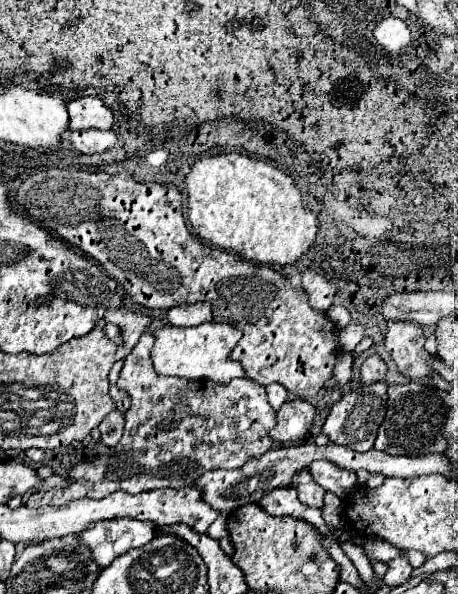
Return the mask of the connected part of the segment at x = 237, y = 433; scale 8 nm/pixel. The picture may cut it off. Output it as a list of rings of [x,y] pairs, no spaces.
[[[145,332],[141,336],[141,340],[137,342],[137,346],[129,352],[129,356],[125,358],[125,364],[121,368],[121,374],[119,374],[119,380],[117,380],[117,386],[121,390],[125,390],[129,396],[131,396],[131,408],[125,412],[125,432],[123,432],[123,438],[119,440],[119,444],[115,448],[109,448],[109,456],[91,456],[79,464],[75,464],[67,474],[63,474],[63,478],[69,480],[67,488],[55,488],[55,490],[47,490],[47,492],[37,492],[29,498],[27,506],[31,508],[39,508],[43,504],[65,504],[65,502],[71,502],[71,500],[77,500],[77,498],[105,498],[109,496],[111,492],[115,490],[123,490],[123,492],[131,492],[131,494],[139,494],[139,492],[147,492],[147,490],[155,490],[155,488],[185,488],[189,484],[193,484],[199,476],[203,476],[205,472],[209,470],[217,470],[217,468],[239,468],[243,466],[249,458],[259,458],[263,456],[271,446],[273,446],[273,440],[269,438],[269,430],[275,428],[277,420],[275,420],[275,410],[271,408],[269,400],[267,400],[267,394],[265,394],[265,386],[259,386],[247,378],[239,378],[239,380],[231,380],[229,384],[217,385],[213,382],[193,381],[185,378],[173,378],[173,376],[159,376],[155,374],[153,366],[151,366],[151,346],[153,346],[153,334],[151,332]]]

